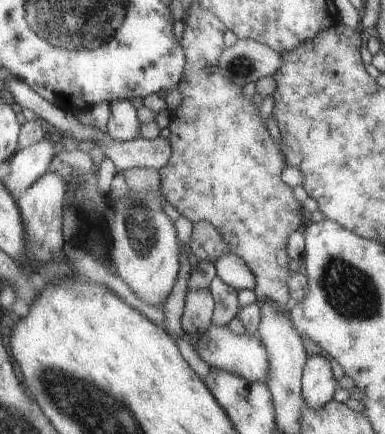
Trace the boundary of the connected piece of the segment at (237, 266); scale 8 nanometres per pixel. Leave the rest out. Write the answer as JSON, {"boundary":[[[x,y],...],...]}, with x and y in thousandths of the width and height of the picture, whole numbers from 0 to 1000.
{"boundary":[[[613,583],[577,585],[558,604],[564,634],[595,652],[616,671],[629,666],[662,668],[668,641],[636,597],[623,594]]]}

